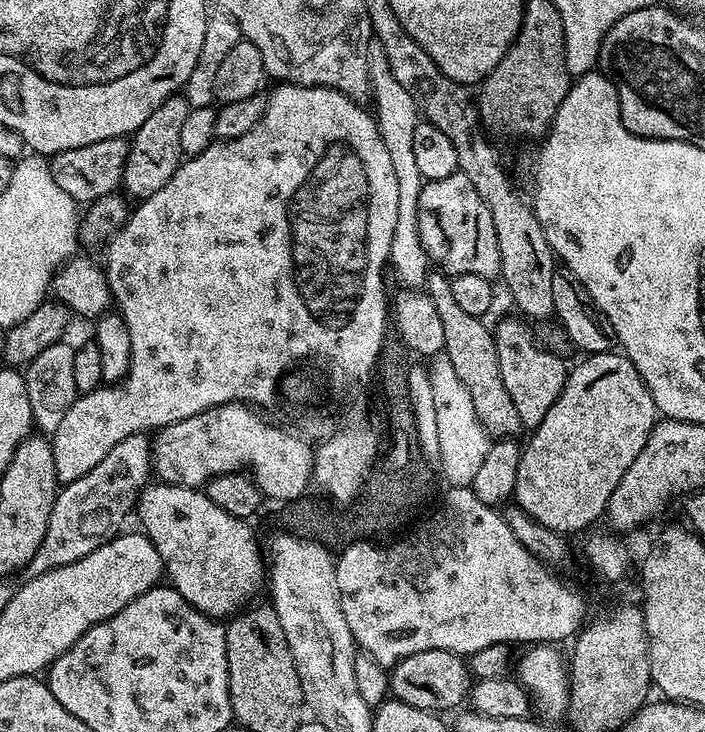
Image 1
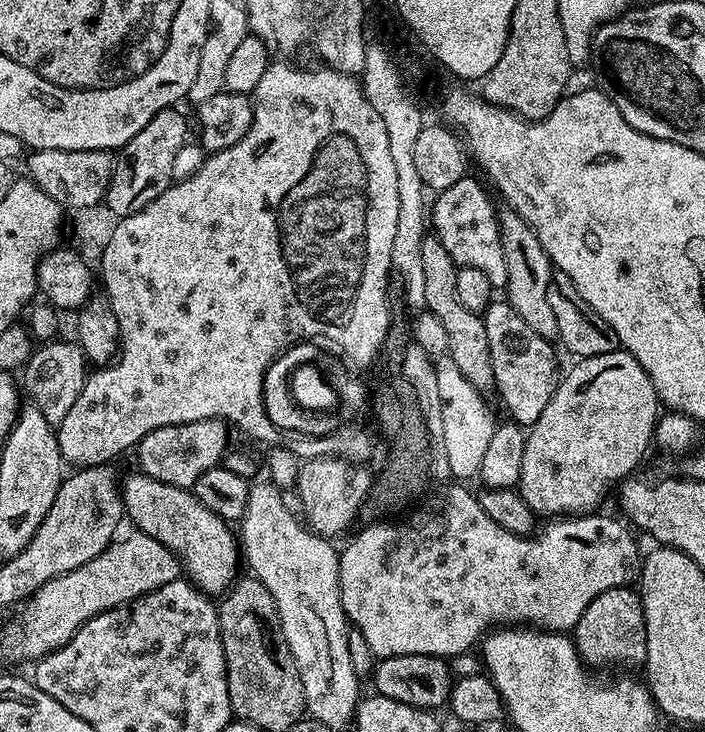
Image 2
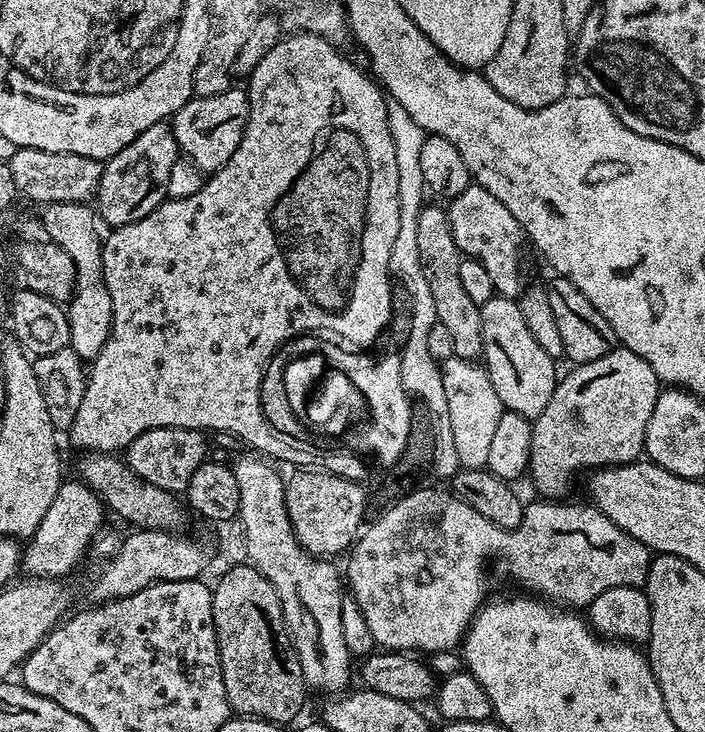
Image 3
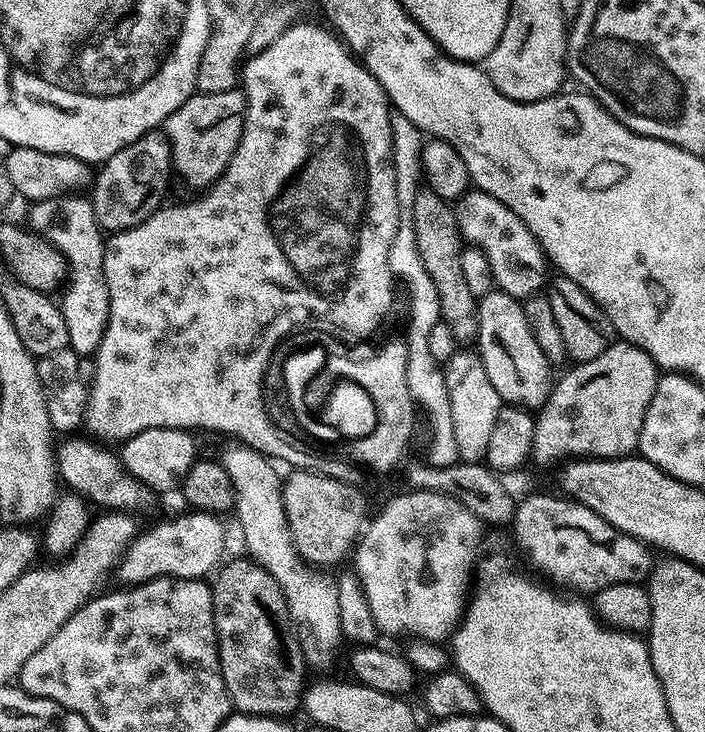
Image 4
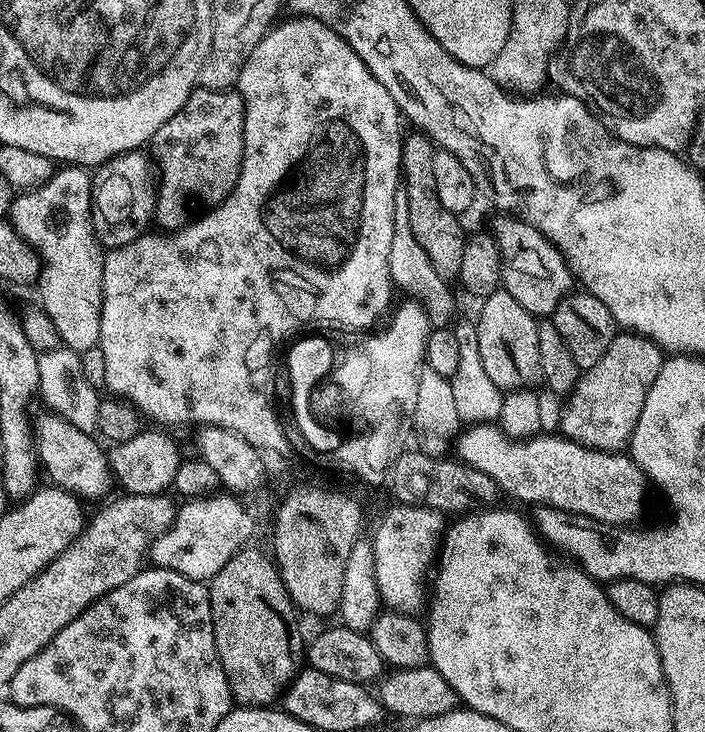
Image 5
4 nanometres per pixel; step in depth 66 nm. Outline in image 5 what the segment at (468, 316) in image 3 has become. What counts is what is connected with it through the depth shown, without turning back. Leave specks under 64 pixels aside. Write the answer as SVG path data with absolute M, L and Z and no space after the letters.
M405 135L400 146L400 170L410 209L410 231L418 241L418 246L426 250L426 258L430 258L430 266L434 266L438 278L452 282L460 275L466 231L460 225L461 217L446 210L446 206L442 206L442 201L438 199L438 186L434 179L434 154L437 149L427 135L415 135Z

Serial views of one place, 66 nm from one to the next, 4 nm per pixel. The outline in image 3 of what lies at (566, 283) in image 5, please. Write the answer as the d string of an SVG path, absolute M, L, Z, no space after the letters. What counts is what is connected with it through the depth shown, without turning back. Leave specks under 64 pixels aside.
M472 182L462 194L451 197L446 211L450 230L454 234L454 242L460 247L465 257L480 260L486 266L486 274L490 274L490 282L494 282L497 293L502 296L519 297L526 287L524 276L520 273L520 247L526 244L520 223L480 184Z

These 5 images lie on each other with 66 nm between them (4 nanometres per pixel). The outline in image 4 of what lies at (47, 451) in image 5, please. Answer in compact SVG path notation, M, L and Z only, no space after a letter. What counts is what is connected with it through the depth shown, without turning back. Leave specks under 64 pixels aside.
M64 438L59 441L56 448L56 466L58 476L61 481L64 480L69 484L71 491L75 495L83 498L85 501L91 502L93 505L101 504L101 509L104 510L136 510L140 504L140 492L142 493L142 485L138 478L134 478L124 468L124 463L121 462L119 455L115 451L107 452L104 448L99 448L96 444L91 444L88 440L70 440L74 438Z

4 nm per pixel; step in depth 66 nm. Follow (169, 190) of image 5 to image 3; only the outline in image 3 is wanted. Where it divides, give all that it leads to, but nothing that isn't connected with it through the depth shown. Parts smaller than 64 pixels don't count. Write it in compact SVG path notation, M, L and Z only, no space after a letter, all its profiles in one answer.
M233 86L222 94L193 95L186 106L182 106L171 117L170 127L181 153L192 159L194 167L201 168L204 174L211 174L217 172L232 157L234 150L238 150L248 125L249 110L247 91L243 87Z

